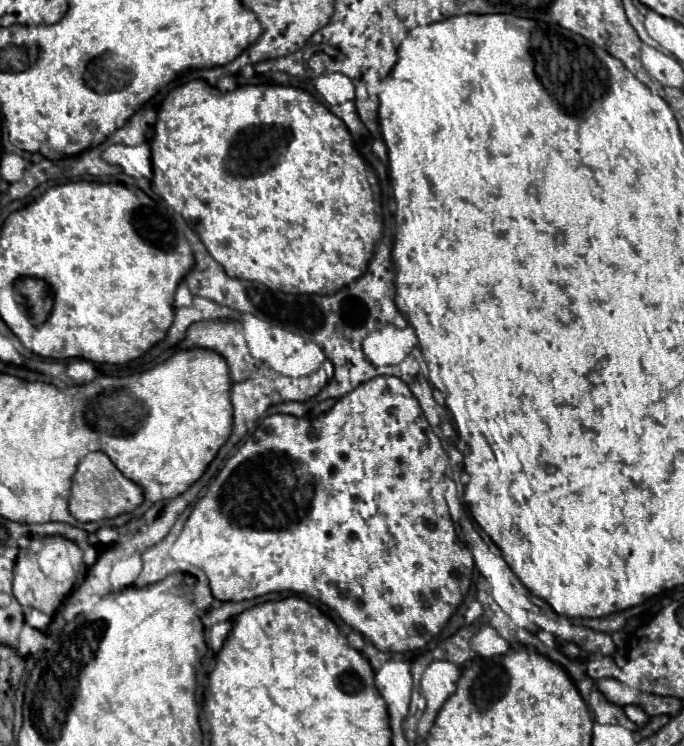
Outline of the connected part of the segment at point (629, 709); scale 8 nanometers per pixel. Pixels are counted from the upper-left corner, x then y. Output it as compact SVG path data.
M627 704L623 710L625 710L625 716L627 716L629 720L633 720L639 728L643 728L643 726L649 722L647 714L643 712L643 708L641 708L639 704Z

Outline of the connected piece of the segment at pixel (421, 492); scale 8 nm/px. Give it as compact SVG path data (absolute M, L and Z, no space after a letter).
M377 376L377 378L369 380L369 382L359 384L359 386L357 386L353 392L349 392L347 396L339 398L339 400L335 402L335 406L333 406L329 412L321 414L321 416L315 418L315 420L297 418L297 416L289 416L289 414L273 414L273 416L267 416L267 418L257 426L257 430L243 442L243 446L235 452L235 456L231 456L231 458L227 460L227 464L223 466L223 470L217 474L215 482L209 486L207 494L195 504L195 508L193 508L191 516L187 518L187 522L185 522L185 526L183 526L181 534L179 534L179 538L177 538L173 550L183 552L183 558L189 558L189 562L191 562L193 566L197 566L197 568L201 568L201 570L205 572L205 576L207 576L207 580L209 580L209 588L211 588L213 598L217 598L217 600L221 600L221 602L241 602L241 600L251 600L257 598L257 596L271 594L271 592L307 594L307 596L311 596L311 598L315 598L315 600L327 604L328 608L335 610L347 626L351 626L353 630L361 632L377 650L381 650L381 652L413 652L413 650L425 648L425 646L447 626L449 618L451 618L451 616L457 612L457 608L463 604L463 600L465 600L465 596L467 596L467 592L469 592L469 586L471 586L473 562L471 562L471 556L469 556L467 548L465 548L463 544L457 544L457 532L455 532L455 526L453 526L451 516L449 516L449 510L447 510L446 495L451 496L451 498L455 497L454 502L452 502L454 504L457 503L456 497L459 498L460 496L458 492L453 492L458 491L455 482L445 474L447 460L449 460L449 458L447 458L447 454L445 454L445 450L443 450L443 446L441 446L441 440L433 434L433 430L431 430L427 418L425 418L423 412L421 412L421 406L419 406L419 402L417 402L417 398L415 398L413 392L411 392L411 388L409 388L401 378L397 378L397 376Z

